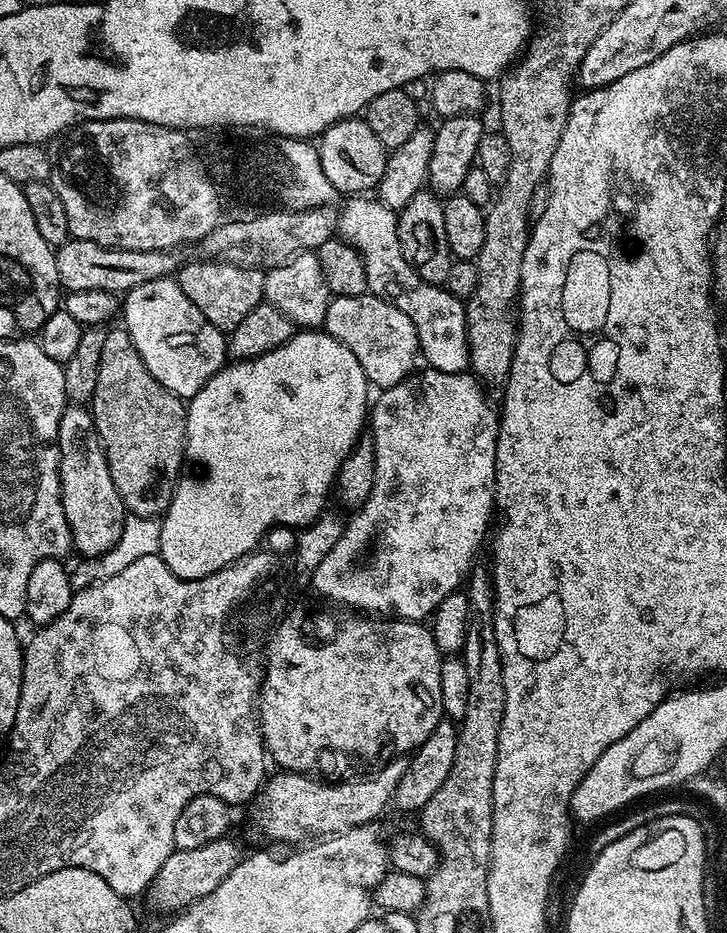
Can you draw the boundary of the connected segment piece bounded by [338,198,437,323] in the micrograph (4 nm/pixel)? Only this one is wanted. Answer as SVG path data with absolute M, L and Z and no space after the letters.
M352 198L349 200L352 201L341 212L338 212L338 236L346 243L353 244L364 257L368 292L373 296L380 296L384 300L389 300L391 304L398 306L398 310L402 310L402 314L411 316L412 320L428 320L433 323L434 318L430 314L430 298L437 285L423 280L414 270L412 261L402 254L400 239L398 238L398 226L396 225L397 213L393 209L387 208L376 198Z

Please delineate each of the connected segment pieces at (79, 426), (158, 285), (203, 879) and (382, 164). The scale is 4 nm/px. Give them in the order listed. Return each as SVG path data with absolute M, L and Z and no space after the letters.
M65 407L58 426L58 444L62 510L70 526L75 551L80 551L79 555L84 558L102 556L121 538L126 509L114 486L114 478L110 478L110 466L106 462L96 420L87 407Z
M161 278L142 282L142 286L134 286L129 292L122 296L122 316L124 312L124 321L122 327L128 336L134 342L142 362L146 362L146 370L166 386L176 396L181 398L190 398L206 386L218 374L220 369L226 364L226 336L219 332L210 322L206 322L206 317L202 315L202 310L182 294L180 285L172 278Z
M226 835L209 844L177 848L170 854L170 858L166 858L162 870L158 870L156 879L148 888L146 899L160 912L179 914L194 902L214 894L214 890L218 890L218 885L222 883L222 878L226 878L242 859L242 851L232 839L231 835Z
M349 118L339 120L320 133L318 137L320 161L326 178L335 186L337 193L368 194L379 185L382 174L386 170L389 149L378 142L378 134L370 130L367 120L363 118Z

